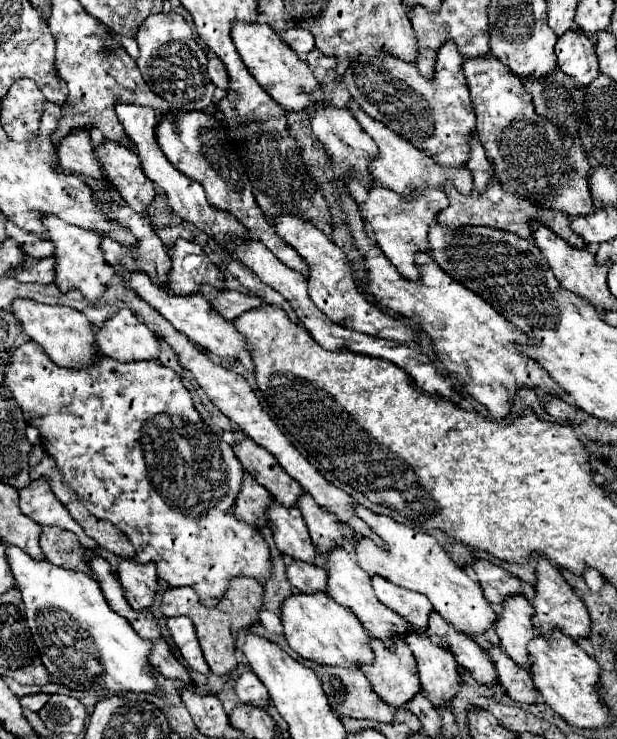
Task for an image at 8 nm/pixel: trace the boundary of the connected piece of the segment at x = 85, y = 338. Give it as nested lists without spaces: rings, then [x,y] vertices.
[[[17,299],[13,303],[13,313],[21,321],[25,333],[33,341],[37,341],[57,365],[85,369],[97,361],[99,351],[97,347],[93,347],[93,323],[77,309],[61,305],[45,305],[33,299]]]

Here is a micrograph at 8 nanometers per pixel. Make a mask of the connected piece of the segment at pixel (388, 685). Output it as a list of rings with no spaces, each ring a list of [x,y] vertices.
[[[371,639],[371,647],[375,651],[375,661],[373,661],[373,665],[363,665],[361,671],[371,681],[373,691],[387,705],[391,705],[391,707],[405,707],[405,703],[409,703],[409,699],[413,699],[413,695],[417,695],[421,691],[421,685],[419,685],[419,679],[417,679],[417,663],[415,663],[413,653],[403,643],[403,639],[397,639],[395,641],[395,651],[387,649],[377,639]]]

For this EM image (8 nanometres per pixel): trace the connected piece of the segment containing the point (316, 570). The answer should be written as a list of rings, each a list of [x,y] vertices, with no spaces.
[[[287,561],[287,577],[293,587],[297,587],[301,593],[317,593],[325,591],[327,579],[325,579],[325,569],[311,565],[311,563],[301,563],[301,561]]]

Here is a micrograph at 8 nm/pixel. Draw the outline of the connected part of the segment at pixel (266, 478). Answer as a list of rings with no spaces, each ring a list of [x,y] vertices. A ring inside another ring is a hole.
[[[237,431],[237,435],[241,435],[243,441],[235,445],[235,455],[245,471],[249,471],[257,479],[257,483],[269,489],[277,503],[281,503],[283,507],[293,507],[305,493],[303,487],[281,469],[281,465],[269,451],[247,439],[241,431]]]

